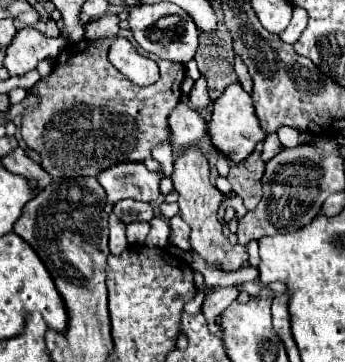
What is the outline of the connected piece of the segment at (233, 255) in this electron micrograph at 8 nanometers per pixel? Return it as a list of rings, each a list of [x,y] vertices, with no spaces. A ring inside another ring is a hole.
[[[189,147],[187,151],[183,151],[183,155],[179,155],[175,159],[175,169],[173,169],[173,187],[179,191],[179,209],[181,209],[181,217],[183,221],[191,227],[191,249],[203,257],[211,267],[229,273],[229,271],[237,271],[245,265],[249,265],[249,253],[245,245],[239,243],[231,243],[225,235],[223,235],[223,225],[217,219],[217,211],[225,201],[225,195],[209,181],[209,163],[205,159],[205,155],[199,149]]]

